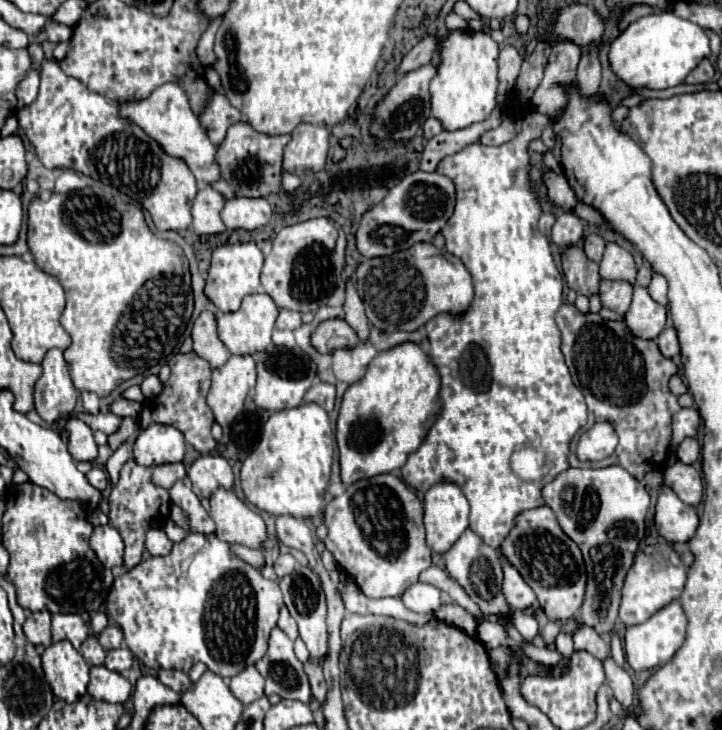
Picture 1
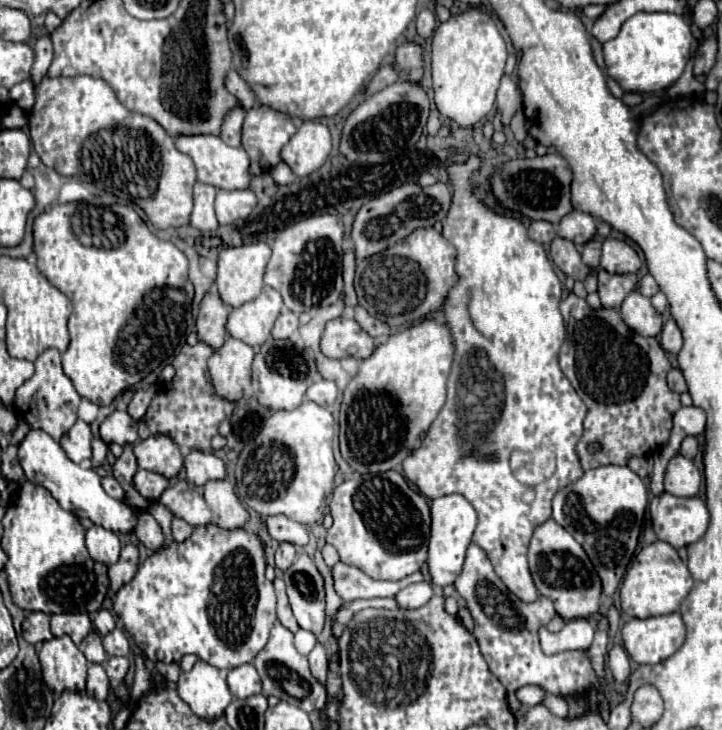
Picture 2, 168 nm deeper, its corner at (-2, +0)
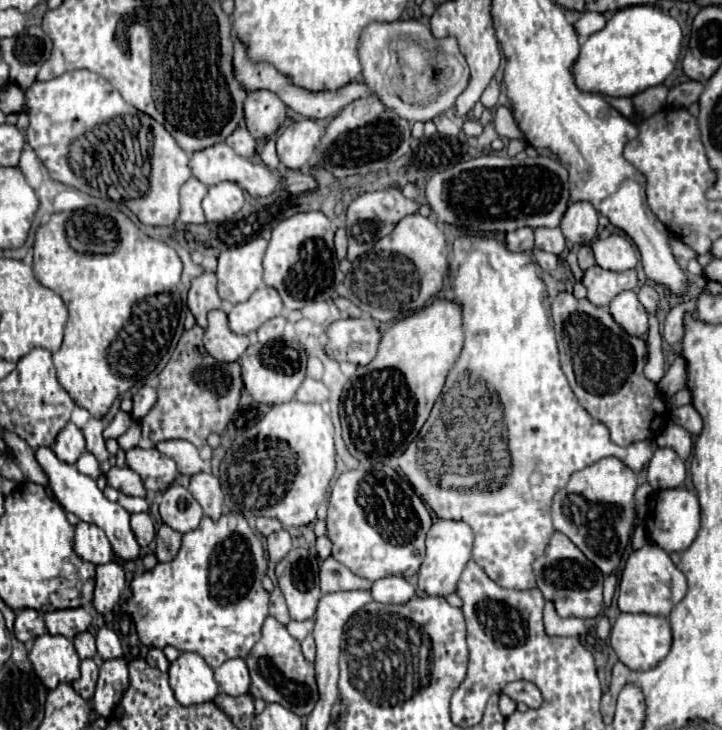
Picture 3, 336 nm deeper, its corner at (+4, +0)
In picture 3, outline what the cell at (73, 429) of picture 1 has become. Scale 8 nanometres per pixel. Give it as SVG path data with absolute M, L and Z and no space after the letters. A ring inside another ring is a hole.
M69 422L59 434L57 434L57 440L53 442L53 452L59 460L67 462L67 464L75 464L77 458L85 452L85 438L83 438L83 432L73 424Z

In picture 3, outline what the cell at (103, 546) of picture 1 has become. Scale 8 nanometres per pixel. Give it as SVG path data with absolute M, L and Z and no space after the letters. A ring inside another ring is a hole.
M79 522L75 528L75 552L83 560L97 566L113 560L113 550L105 532L95 524L87 524L87 522Z

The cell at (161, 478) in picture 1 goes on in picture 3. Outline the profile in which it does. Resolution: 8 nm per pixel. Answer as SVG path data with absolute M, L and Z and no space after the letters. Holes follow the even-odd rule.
M113 466L109 472L107 472L107 484L121 490L123 494L127 496L141 496L145 498L147 496L147 488L143 486L143 480L139 478L137 472L133 472L131 468L117 468Z

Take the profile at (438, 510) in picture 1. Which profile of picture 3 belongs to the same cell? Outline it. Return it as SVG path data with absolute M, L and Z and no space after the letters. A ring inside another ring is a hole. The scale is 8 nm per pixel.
M437 518L431 530L427 532L427 550L423 564L419 568L419 590L423 590L429 596L453 594L465 564L471 560L471 544L473 544L473 532L469 524L465 524L463 520Z

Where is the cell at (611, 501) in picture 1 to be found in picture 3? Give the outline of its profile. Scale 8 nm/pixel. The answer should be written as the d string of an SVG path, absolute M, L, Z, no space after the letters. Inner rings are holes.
M601 458L593 466L571 476L565 488L553 498L553 528L563 532L603 576L613 574L621 564L621 552L629 544L635 522L637 476L617 458Z

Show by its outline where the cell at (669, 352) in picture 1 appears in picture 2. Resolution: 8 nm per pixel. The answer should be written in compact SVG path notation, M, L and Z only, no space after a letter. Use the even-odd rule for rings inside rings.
M667 320L667 324L663 326L663 332L661 332L661 346L663 350L671 352L671 354L677 354L683 346L683 338L681 338L681 330L679 326L675 324L675 320Z

